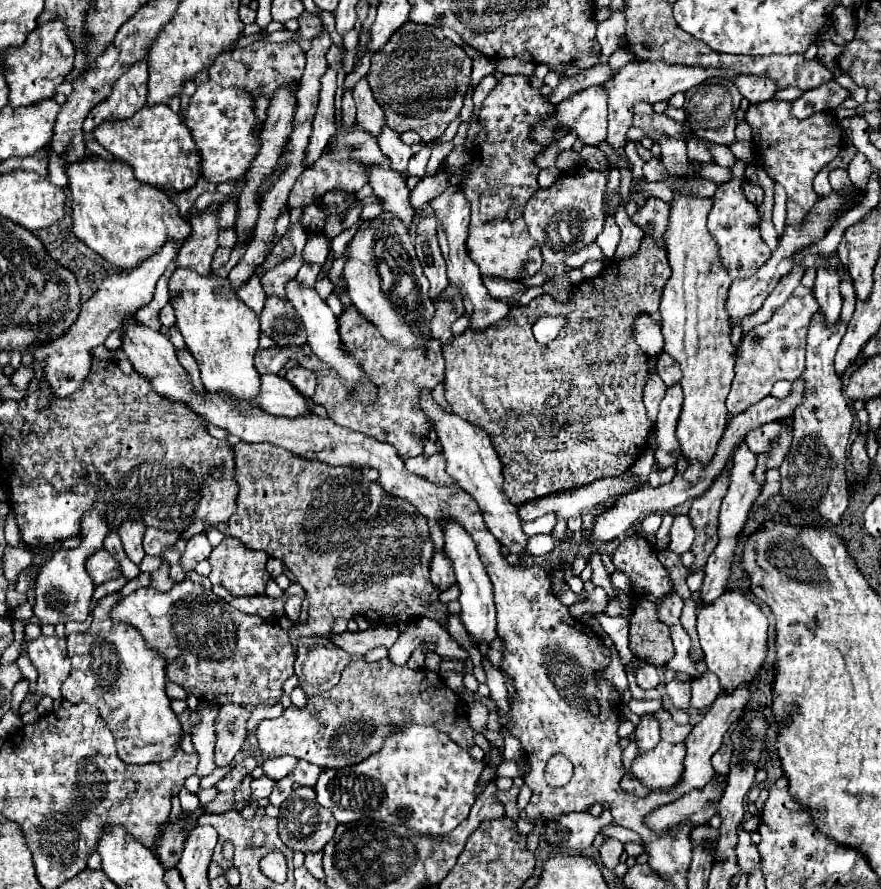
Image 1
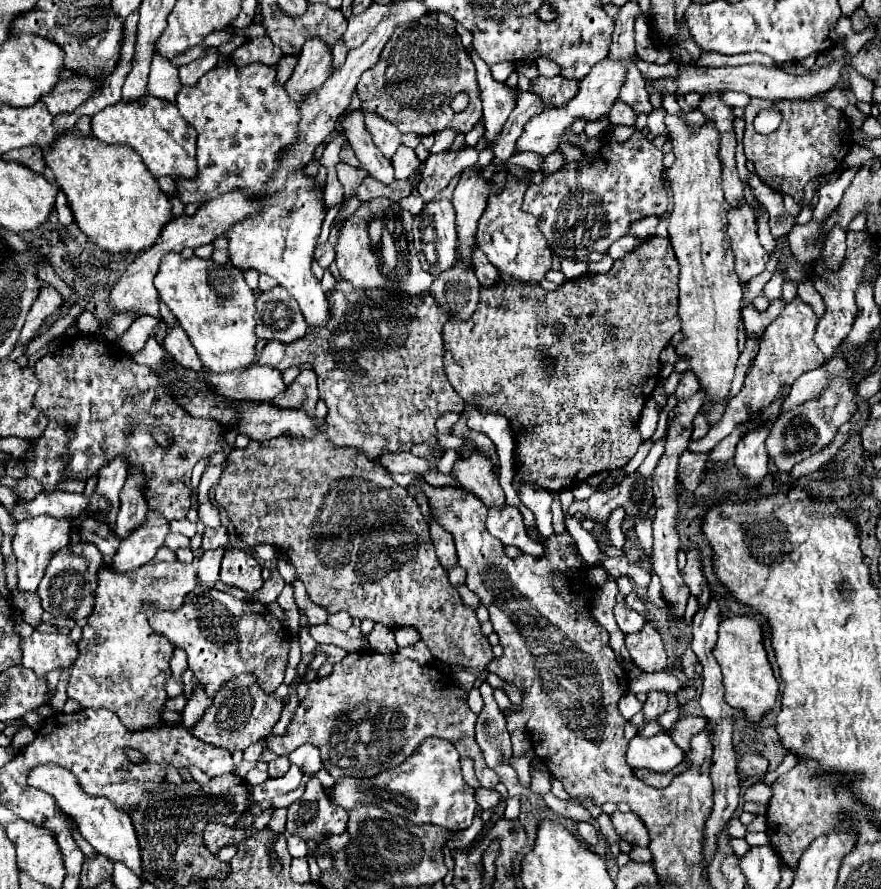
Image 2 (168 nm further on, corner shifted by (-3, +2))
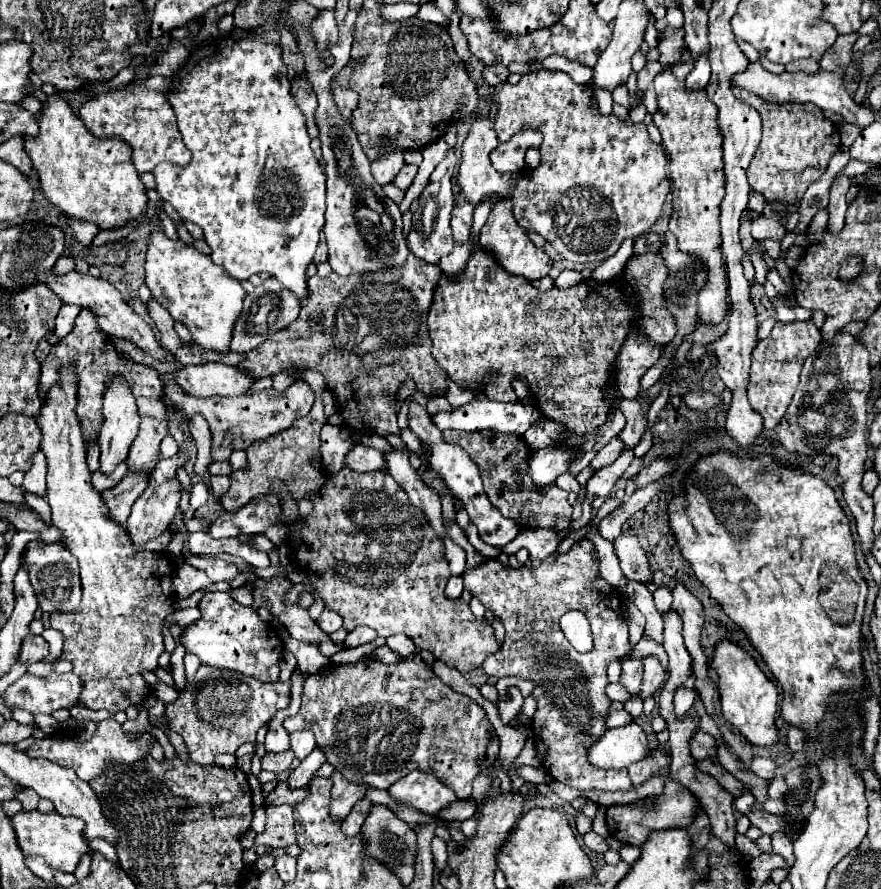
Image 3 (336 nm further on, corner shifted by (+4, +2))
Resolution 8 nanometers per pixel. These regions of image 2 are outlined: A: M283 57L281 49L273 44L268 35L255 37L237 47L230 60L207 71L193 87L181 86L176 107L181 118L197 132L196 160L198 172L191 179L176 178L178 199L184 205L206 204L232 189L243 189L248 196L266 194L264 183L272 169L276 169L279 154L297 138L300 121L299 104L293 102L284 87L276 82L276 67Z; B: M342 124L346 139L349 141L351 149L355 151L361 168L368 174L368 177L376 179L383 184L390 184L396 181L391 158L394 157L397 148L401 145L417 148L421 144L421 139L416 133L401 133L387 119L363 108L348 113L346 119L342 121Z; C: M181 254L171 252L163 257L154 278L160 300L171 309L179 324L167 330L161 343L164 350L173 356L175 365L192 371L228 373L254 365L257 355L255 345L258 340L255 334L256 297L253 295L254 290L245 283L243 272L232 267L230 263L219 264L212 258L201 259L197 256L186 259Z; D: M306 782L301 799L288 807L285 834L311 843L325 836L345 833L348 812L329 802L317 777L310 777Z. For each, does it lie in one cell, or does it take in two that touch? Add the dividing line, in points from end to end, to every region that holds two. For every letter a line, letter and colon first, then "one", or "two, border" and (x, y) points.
A: two, border (230, 59), (237, 66), (258, 62), (275, 68)
B: two, border (360, 109), (363, 124), (370, 134), (372, 143), (390, 160)
C: two, border (178, 326), (181, 327), (190, 340), (204, 369)
D: one

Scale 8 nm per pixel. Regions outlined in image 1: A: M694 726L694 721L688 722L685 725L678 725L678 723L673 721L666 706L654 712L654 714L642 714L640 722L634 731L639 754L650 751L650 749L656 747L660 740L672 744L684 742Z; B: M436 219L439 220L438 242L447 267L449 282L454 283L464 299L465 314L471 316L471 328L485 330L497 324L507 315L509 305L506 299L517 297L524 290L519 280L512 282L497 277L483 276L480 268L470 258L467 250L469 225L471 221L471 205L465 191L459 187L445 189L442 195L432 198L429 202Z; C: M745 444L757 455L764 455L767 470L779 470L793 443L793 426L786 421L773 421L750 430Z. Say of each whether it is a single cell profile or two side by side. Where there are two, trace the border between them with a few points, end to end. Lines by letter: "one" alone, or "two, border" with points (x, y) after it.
A: two, border (652, 714), (659, 722), (661, 739)
B: two, border (483, 276), (481, 280), (487, 291), (494, 298), (504, 301)
C: one

